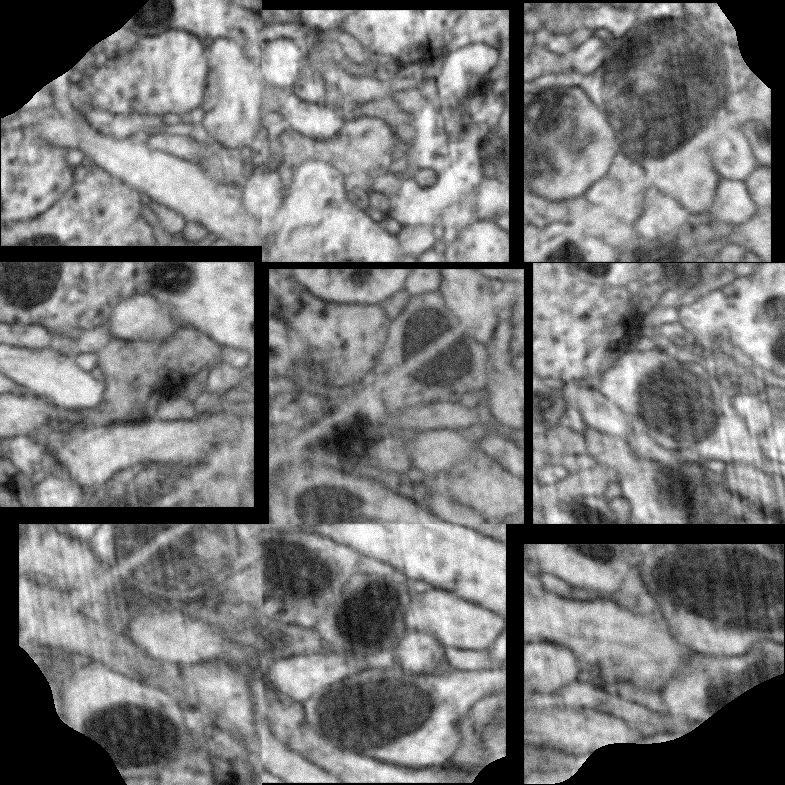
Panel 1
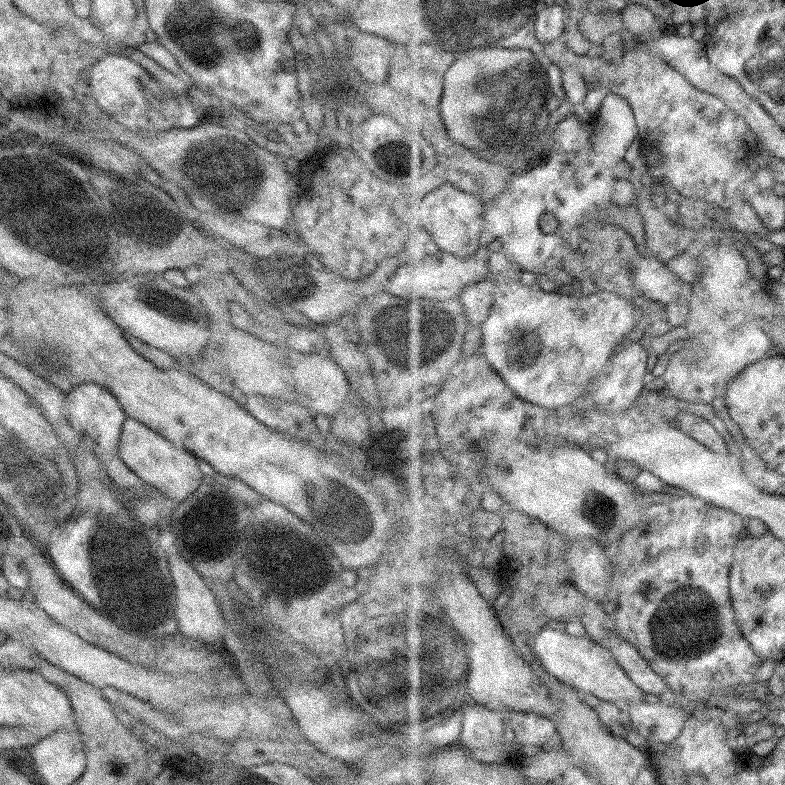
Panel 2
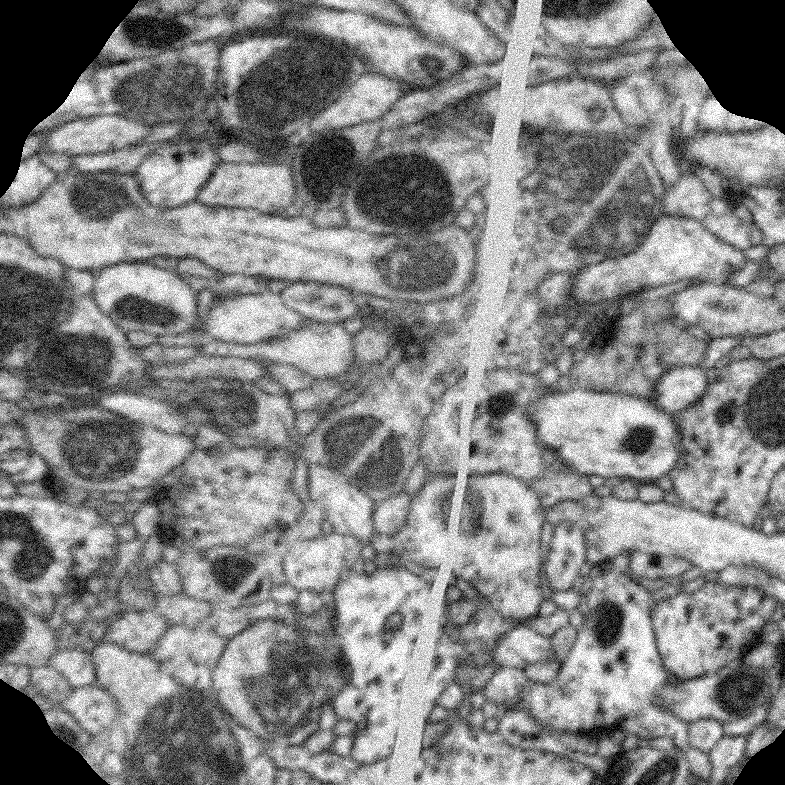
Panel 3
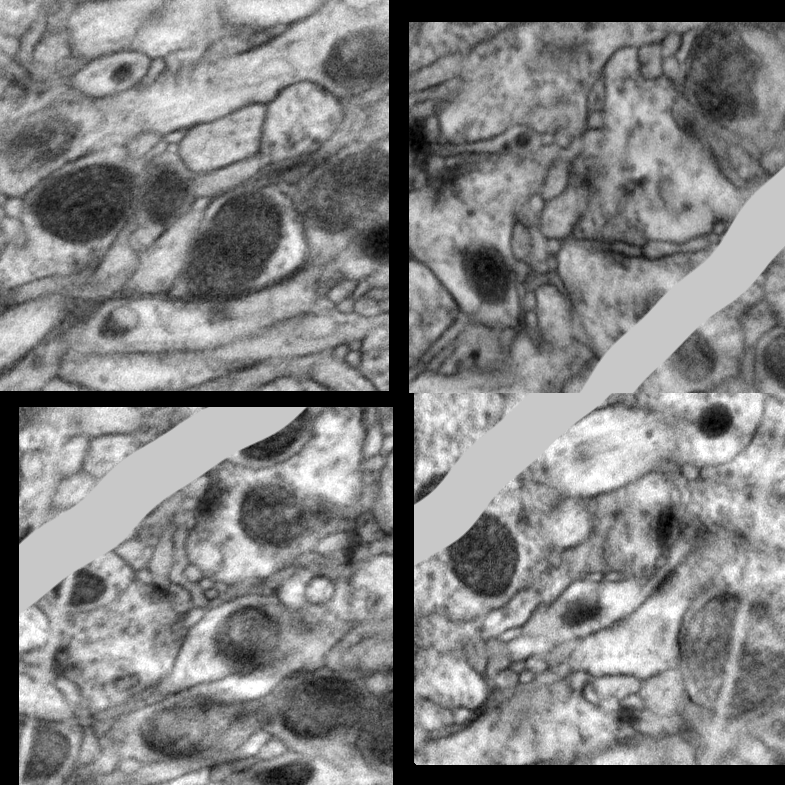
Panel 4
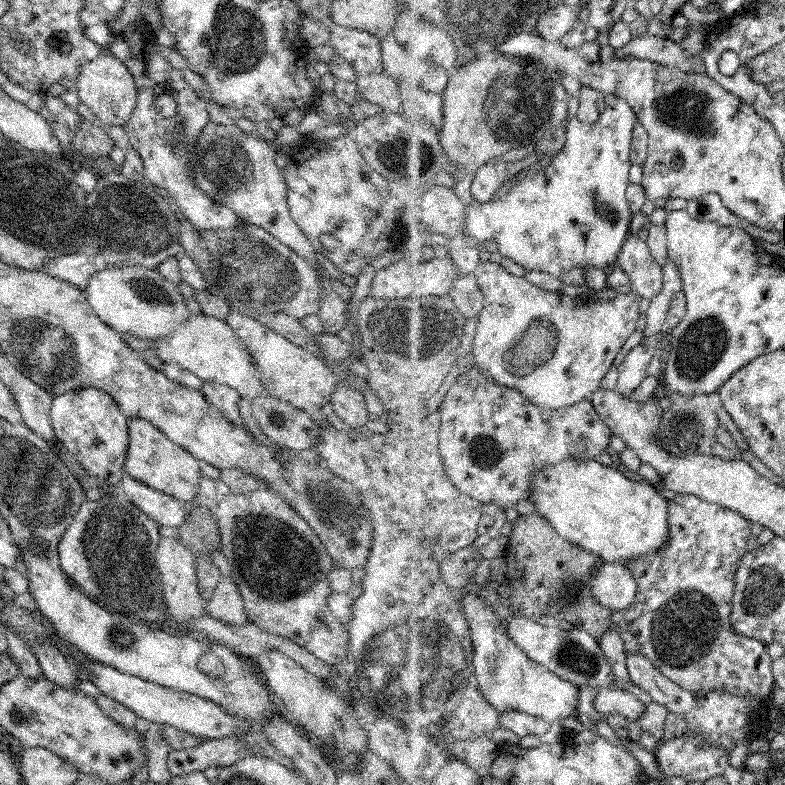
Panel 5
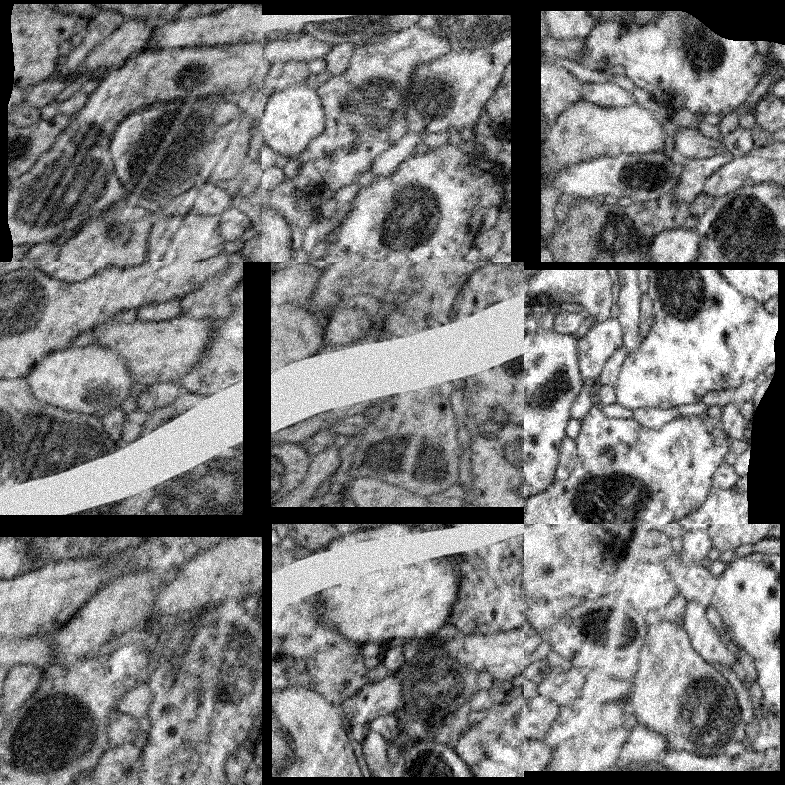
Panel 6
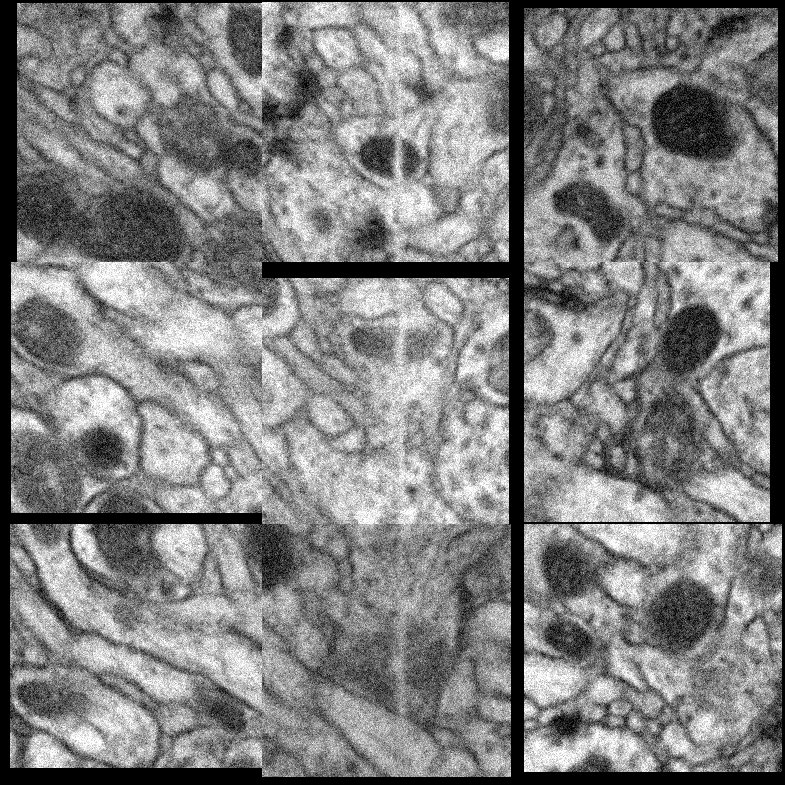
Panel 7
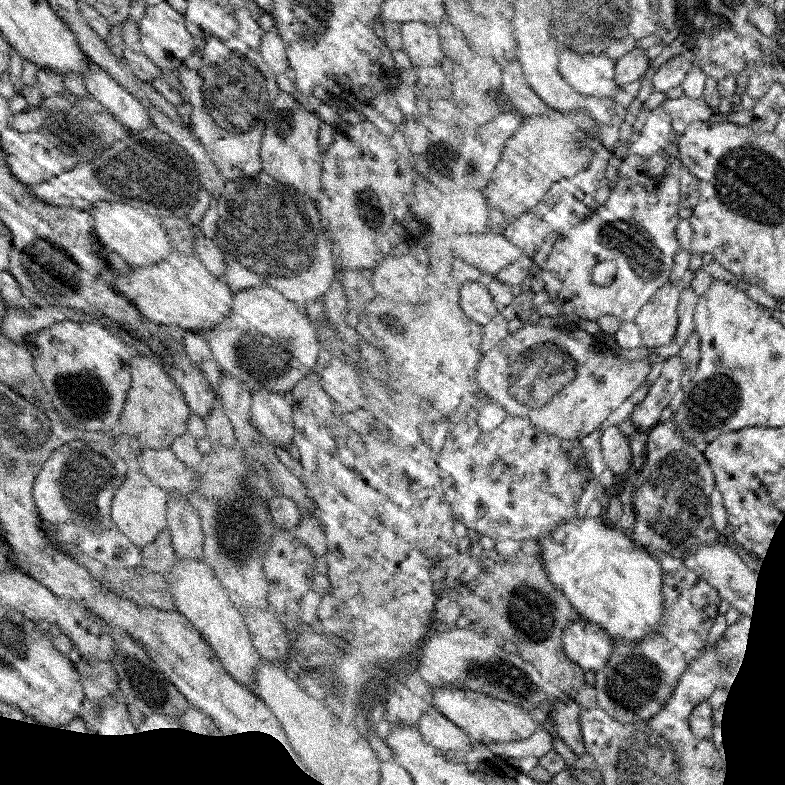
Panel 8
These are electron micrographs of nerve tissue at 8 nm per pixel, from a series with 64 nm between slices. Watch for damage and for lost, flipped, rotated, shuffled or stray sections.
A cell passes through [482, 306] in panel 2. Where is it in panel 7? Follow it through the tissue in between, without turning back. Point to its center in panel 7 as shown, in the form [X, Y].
[440, 299]

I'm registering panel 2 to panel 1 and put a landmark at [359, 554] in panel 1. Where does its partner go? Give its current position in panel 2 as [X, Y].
[266, 499]

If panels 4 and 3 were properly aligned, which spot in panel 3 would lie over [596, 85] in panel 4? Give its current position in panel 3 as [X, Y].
[425, 747]

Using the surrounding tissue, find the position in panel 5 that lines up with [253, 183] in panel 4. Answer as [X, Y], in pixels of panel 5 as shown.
[121, 497]

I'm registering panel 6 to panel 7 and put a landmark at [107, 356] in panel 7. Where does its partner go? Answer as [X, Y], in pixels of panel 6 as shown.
[68, 302]

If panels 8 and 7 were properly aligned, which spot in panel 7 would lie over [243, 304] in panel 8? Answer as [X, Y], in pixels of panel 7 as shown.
[238, 326]

